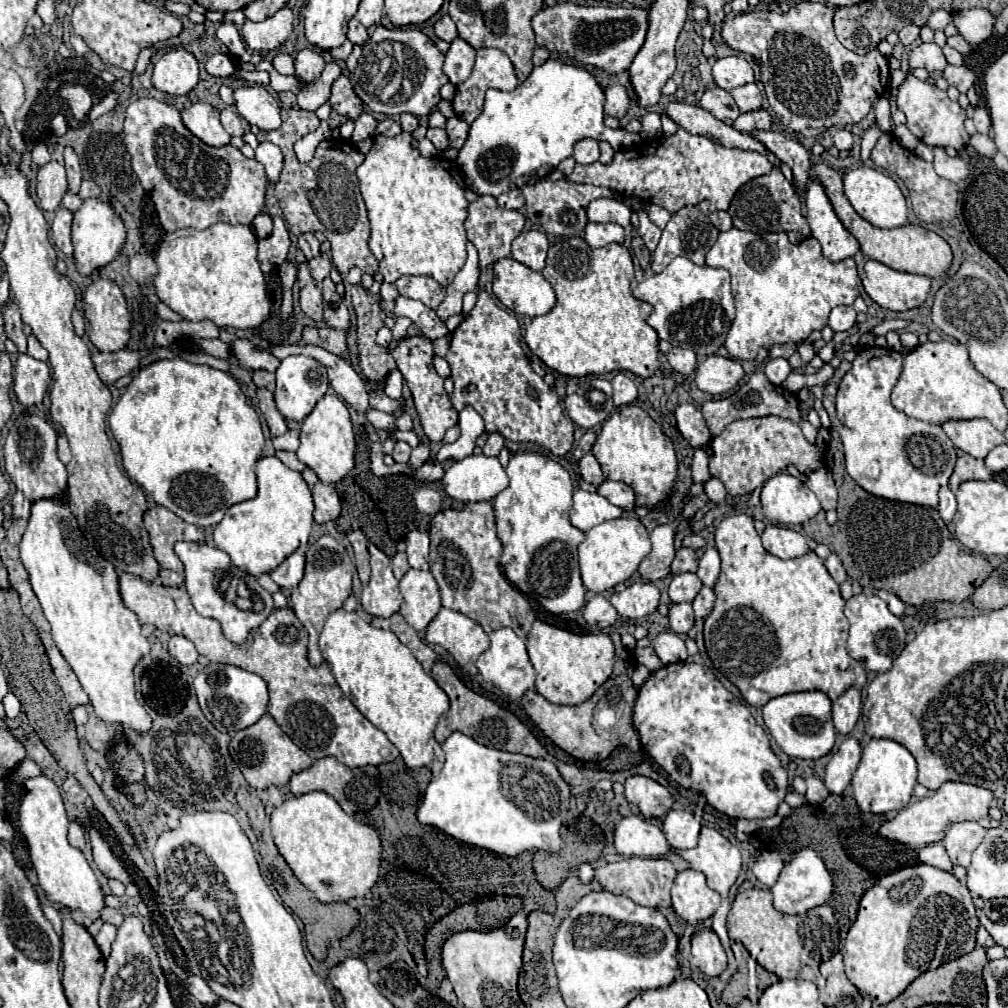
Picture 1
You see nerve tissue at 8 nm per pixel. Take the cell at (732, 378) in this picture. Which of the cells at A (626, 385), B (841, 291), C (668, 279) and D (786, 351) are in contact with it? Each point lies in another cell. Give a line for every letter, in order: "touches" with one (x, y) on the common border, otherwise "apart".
A: apart
B: touches (732, 357)
C: touches (709, 355)
D: apart

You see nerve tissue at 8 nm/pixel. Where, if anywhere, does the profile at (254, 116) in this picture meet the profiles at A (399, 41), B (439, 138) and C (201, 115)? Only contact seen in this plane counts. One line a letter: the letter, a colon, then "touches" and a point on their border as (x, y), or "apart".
A: apart
B: apart
C: apart

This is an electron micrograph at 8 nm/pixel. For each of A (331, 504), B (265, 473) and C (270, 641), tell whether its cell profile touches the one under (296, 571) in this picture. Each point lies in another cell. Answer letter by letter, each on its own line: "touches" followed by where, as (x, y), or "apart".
A: apart
B: touches (285, 558)
C: apart

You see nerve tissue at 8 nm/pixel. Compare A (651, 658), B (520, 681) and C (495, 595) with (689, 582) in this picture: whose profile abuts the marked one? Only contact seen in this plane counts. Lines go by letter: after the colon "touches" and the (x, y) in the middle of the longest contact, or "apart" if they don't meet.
A: apart
B: apart
C: apart

